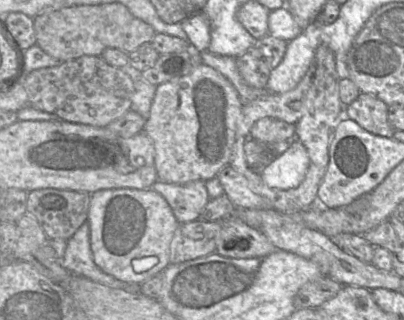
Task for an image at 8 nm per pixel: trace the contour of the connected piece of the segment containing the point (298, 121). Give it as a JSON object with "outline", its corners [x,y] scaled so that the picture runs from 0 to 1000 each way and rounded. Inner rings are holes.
{"outline":[[[792,141],[767,200],[767,209],[740,263],[720,284],[705,291],[658,288],[639,309],[601,322],[587,375],[584,425],[567,516],[614,566],[619,591],[658,622],[678,653],[700,666],[738,663],[767,650],[785,628],[790,581],[800,563],[814,509],[817,453],[842,378],[842,350],[849,325],[839,300],[842,244],[832,219],[829,175],[822,156]],[[646,369],[688,369],[720,388],[730,406],[730,431],[757,463],[765,488],[765,522],[752,563],[733,588],[696,594],[663,584],[646,547],[614,525],[604,459],[624,391]]]}

